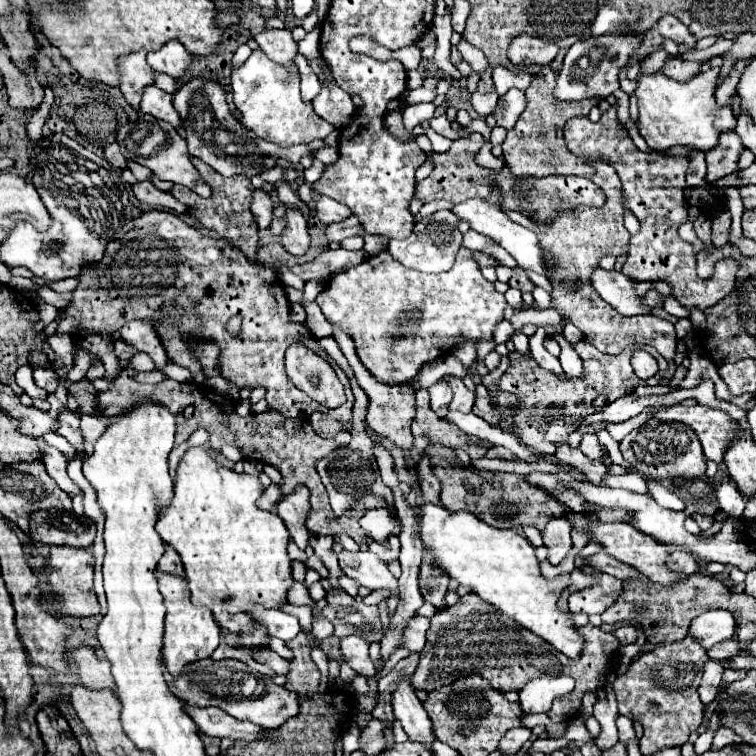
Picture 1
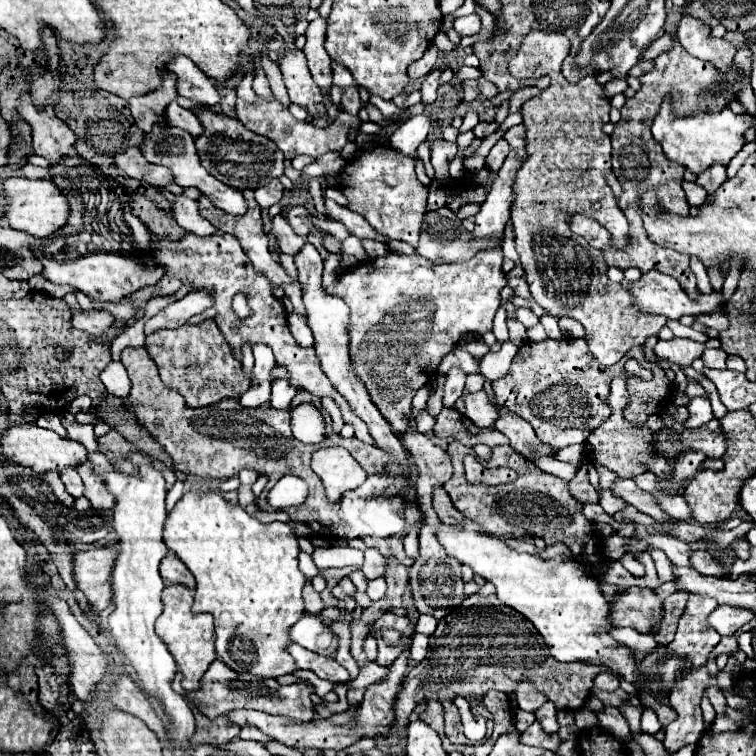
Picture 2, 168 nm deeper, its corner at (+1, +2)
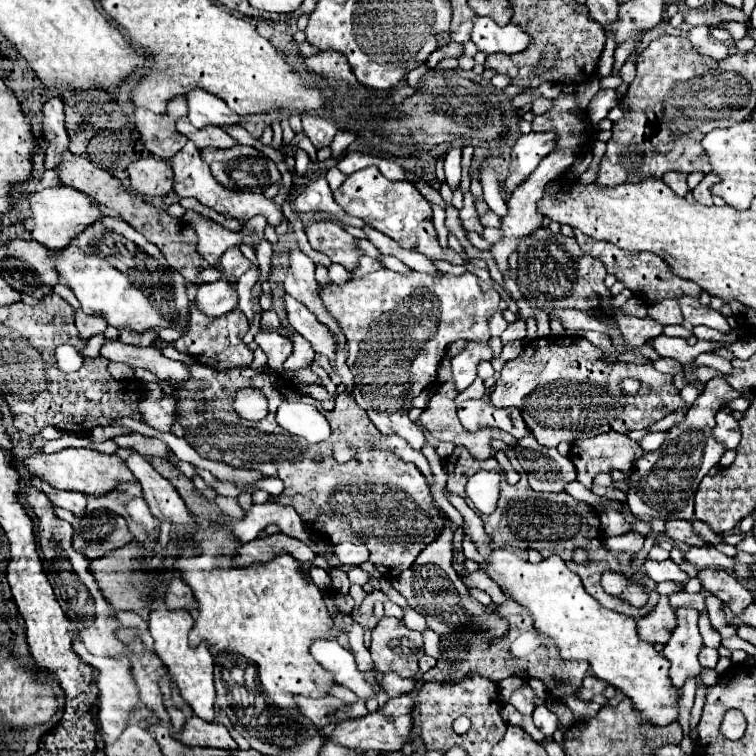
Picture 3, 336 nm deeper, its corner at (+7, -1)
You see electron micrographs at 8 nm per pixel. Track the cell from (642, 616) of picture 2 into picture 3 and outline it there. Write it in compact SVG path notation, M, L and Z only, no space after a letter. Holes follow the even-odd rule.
M660 595L656 607L648 615L636 619L636 629L640 639L648 643L668 643L676 623L678 621L676 621L674 609L668 603L668 597Z

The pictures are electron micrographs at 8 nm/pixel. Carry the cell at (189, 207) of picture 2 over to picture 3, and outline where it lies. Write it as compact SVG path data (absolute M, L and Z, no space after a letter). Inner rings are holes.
M186 209L182 215L184 223L192 223L192 229L198 235L198 253L214 267L218 263L218 257L228 249L228 247L240 247L244 233L242 231L230 231L222 227L220 223L202 217L194 209Z

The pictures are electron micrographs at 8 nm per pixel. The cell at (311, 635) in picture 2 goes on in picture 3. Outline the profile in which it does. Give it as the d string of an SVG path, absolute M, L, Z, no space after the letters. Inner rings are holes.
M314 639L310 647L312 657L334 675L340 685L350 687L358 697L370 699L374 689L364 681L362 673L356 669L356 661L350 651L346 651L336 639Z

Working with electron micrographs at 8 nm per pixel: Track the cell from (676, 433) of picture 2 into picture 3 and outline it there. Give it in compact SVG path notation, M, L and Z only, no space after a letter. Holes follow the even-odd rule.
M718 411L716 413L716 427L712 429L712 437L720 439L726 449L736 449L740 443L740 429L736 419L730 413Z

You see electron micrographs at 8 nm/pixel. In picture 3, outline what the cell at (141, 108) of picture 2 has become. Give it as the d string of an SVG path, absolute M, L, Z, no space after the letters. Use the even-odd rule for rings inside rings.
M186 97L170 99L164 115L156 115L148 109L136 109L134 121L144 147L160 159L170 159L176 151L180 151L188 139L176 131L174 123L186 113Z

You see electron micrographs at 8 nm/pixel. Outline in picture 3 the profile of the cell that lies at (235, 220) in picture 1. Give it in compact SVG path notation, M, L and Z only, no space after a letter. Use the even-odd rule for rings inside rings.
M284 293L284 307L286 307L286 315L290 325L294 327L296 333L300 333L316 353L322 353L330 359L330 363L334 363L334 351L336 345L332 341L332 333L328 331L328 327L324 327L316 315L312 315L312 311L308 311L308 307L304 307L304 303L292 299L288 293Z

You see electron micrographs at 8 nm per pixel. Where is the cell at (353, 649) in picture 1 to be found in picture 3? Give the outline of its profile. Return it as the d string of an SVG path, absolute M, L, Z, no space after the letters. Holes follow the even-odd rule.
M382 673L380 687L386 691L386 695L390 695L390 697L396 695L398 697L398 695L410 693L414 689L414 679L404 679L396 673Z

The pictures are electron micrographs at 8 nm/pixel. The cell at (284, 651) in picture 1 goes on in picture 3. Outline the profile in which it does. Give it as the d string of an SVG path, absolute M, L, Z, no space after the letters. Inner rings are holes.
M332 683L332 685L330 685L330 693L332 693L334 697L338 697L338 699L344 699L344 703L352 703L352 701L356 699L354 693L352 693L348 687L340 685L340 683Z

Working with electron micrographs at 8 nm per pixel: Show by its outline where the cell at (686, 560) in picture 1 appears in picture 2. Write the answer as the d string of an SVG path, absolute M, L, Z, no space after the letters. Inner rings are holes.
M698 550L698 552L692 554L690 562L692 562L692 568L696 568L696 570L698 570L700 574L704 574L704 576L724 578L724 576L730 574L730 568L722 566L722 564L718 562L718 558L714 558L710 552L702 552L702 550Z

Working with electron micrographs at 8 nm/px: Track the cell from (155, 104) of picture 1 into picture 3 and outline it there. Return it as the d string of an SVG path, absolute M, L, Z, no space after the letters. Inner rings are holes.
M180 117L180 121L176 121L176 129L182 135L186 135L188 139L192 139L198 149L204 149L204 147L232 147L232 145L236 145L236 141L228 133L224 133L220 127L196 129L188 121L188 117Z

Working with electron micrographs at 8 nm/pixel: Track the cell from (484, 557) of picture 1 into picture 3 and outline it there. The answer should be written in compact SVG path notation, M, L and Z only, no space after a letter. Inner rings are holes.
M494 549L490 559L484 559L482 563L478 563L478 567L484 569L488 573L488 577L504 593L508 593L510 599L514 599L516 603L522 603L522 607L534 611L532 621L534 621L536 631L540 635L556 641L556 647L558 647L562 659L588 661L590 667L592 667L592 673L598 679L606 681L608 685L614 685L616 689L624 691L632 699L634 709L640 711L646 721L650 721L654 725L668 725L668 723L678 719L680 691L672 689L672 683L670 683L670 677L668 677L668 667L670 667L668 659L664 659L658 651L654 651L652 643L646 643L646 641L638 639L636 623L634 623L632 617L610 611L606 607L602 607L592 595L588 595L580 577L576 573L572 573L558 555L550 555L548 559L542 559L540 563L530 563L530 561L520 559L510 549Z

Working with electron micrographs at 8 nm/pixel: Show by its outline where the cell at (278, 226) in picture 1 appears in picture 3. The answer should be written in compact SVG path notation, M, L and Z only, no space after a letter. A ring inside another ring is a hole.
M332 221L310 223L304 229L304 233L312 249L330 257L332 263L340 263L346 269L354 269L358 265L358 257L362 255L362 251L354 243L354 237L348 235L340 223Z

